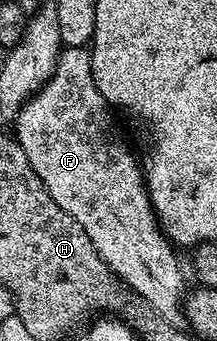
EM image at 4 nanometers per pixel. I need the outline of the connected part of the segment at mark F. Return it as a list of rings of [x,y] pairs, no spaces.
[[[63,47],[54,73],[48,78],[46,85],[39,88],[18,111],[16,139],[32,170],[36,170],[40,182],[44,182],[48,194],[56,198],[56,206],[60,206],[60,210],[72,214],[72,218],[80,222],[84,234],[88,234],[102,261],[148,308],[168,321],[178,322],[184,316],[184,293],[187,288],[186,280],[182,277],[182,268],[178,265],[178,256],[174,253],[177,251],[158,225],[158,215],[154,213],[146,189],[139,157],[130,153],[125,138],[118,133],[118,128],[114,125],[113,115],[115,116],[115,113],[107,104],[104,94],[100,94],[92,78],[89,51],[86,48]]]

